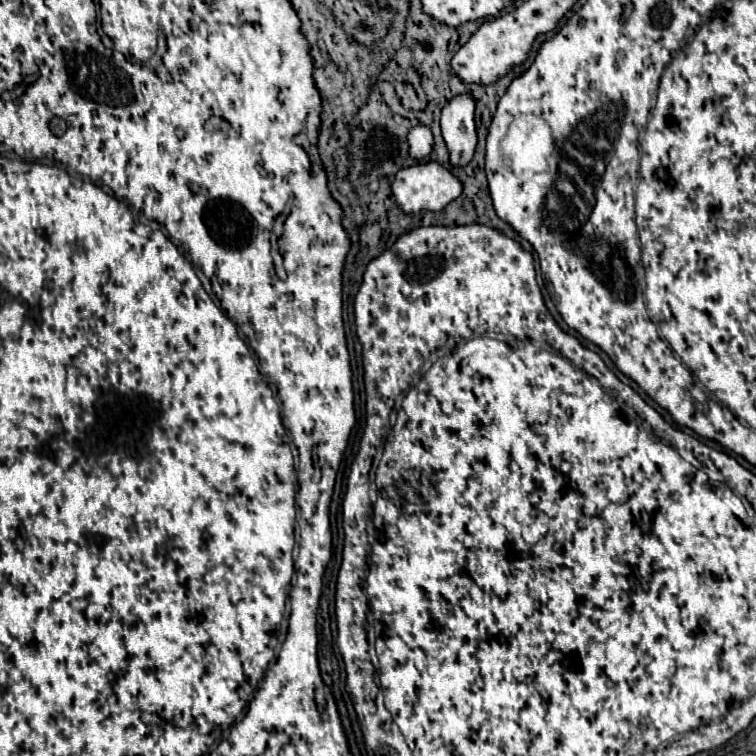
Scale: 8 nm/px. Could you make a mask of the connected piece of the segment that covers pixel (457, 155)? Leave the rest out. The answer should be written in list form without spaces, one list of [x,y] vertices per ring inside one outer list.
[[[470,95],[454,97],[442,109],[442,137],[450,153],[450,165],[464,167],[472,161],[476,149],[474,101]]]

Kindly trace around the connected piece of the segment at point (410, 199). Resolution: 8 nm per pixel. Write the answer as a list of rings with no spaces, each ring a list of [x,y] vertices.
[[[434,161],[400,169],[392,183],[392,197],[396,201],[396,207],[408,215],[416,215],[424,211],[442,211],[458,195],[460,195],[460,181],[448,169],[444,169]]]

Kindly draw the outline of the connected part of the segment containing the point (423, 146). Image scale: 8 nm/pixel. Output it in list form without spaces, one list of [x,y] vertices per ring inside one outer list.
[[[426,125],[412,127],[408,133],[408,145],[410,145],[410,157],[416,161],[428,161],[432,147],[434,147],[434,137],[432,129]]]

